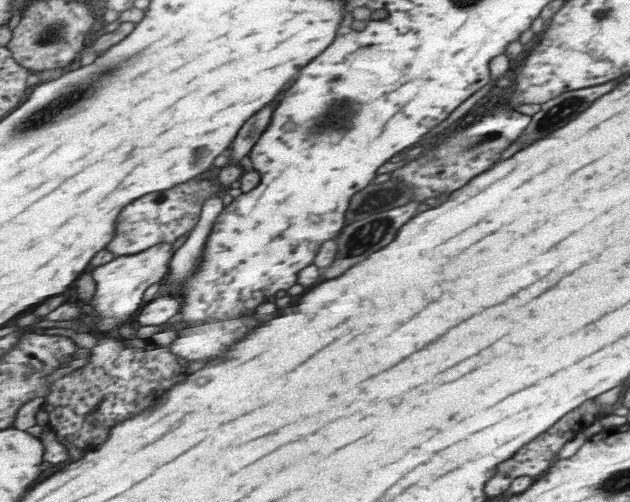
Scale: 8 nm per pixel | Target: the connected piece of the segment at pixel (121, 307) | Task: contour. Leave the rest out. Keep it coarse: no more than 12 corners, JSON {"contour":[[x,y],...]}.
{"contour":[[172,243],[97,267],[93,327],[113,335],[165,279]]}

